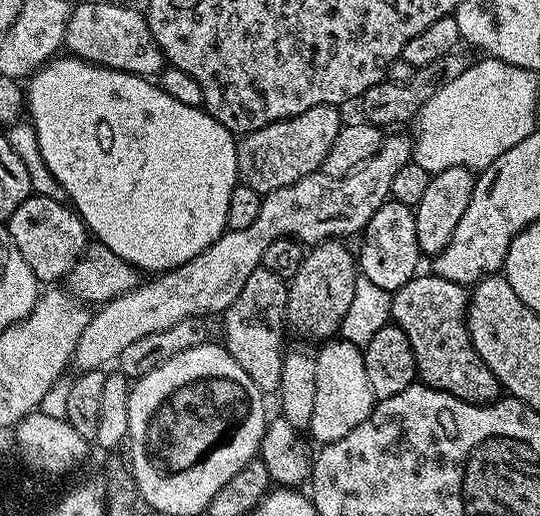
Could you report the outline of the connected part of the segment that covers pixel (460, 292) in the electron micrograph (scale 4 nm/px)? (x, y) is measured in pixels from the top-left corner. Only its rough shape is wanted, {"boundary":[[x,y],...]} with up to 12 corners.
{"boundary":[[433,272],[393,291],[417,377],[465,402],[499,397],[466,327],[470,290]]}

